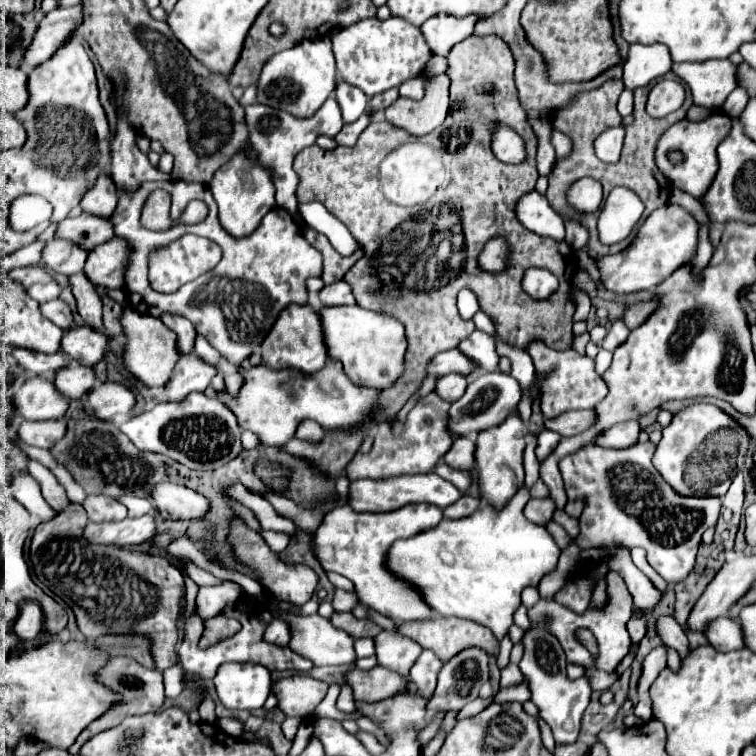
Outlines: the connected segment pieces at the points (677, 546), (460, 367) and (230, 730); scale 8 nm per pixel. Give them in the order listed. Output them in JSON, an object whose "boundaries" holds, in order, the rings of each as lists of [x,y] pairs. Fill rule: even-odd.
{"boundaries":[[[[651,441],[635,443],[627,449],[607,449],[599,445],[585,445],[579,451],[563,457],[559,461],[559,471],[563,475],[565,491],[569,501],[581,499],[585,509],[581,513],[581,533],[575,539],[581,549],[591,547],[643,547],[647,551],[649,565],[667,581],[679,583],[683,581],[695,567],[697,547],[701,545],[701,535],[717,525],[721,499],[719,497],[687,497],[673,491],[673,487],[657,473],[655,465],[651,463],[657,445]]],[[[457,349],[451,351],[443,351],[437,353],[427,367],[427,375],[435,375],[435,377],[443,377],[447,373],[461,373],[461,375],[469,375],[475,371],[475,363],[471,359],[467,359],[465,355],[461,355]]],[[[227,717],[227,719],[217,719],[217,725],[223,733],[231,735],[231,737],[243,737],[245,735],[245,723],[239,721],[239,719],[233,719],[233,717]]]]}

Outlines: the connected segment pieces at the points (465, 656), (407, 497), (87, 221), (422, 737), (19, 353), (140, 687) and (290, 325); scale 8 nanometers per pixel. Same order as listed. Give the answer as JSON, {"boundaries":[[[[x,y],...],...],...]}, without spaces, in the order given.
{"boundaries":[[[[467,647],[449,659],[439,671],[439,681],[429,713],[459,711],[479,697],[481,685],[489,679],[489,655],[481,647]]],[[[425,473],[425,475],[402,475],[391,479],[355,479],[349,485],[347,505],[353,511],[371,511],[371,513],[383,513],[389,509],[393,511],[407,503],[431,503],[443,509],[449,503],[455,503],[459,497],[461,491],[453,483],[441,479],[435,473]]],[[[81,213],[75,219],[63,219],[57,223],[55,239],[65,239],[79,245],[83,251],[93,251],[97,245],[109,241],[113,237],[113,229],[109,227],[109,219],[97,219],[95,215]]],[[[439,712],[435,715],[430,725],[427,725],[423,731],[419,734],[419,744],[421,747],[425,746],[441,728],[442,721],[445,717],[445,713]]],[[[13,349],[11,357],[27,371],[33,371],[35,375],[51,375],[53,371],[57,371],[57,367],[67,365],[67,359],[61,353],[53,353],[53,355],[45,355],[45,353],[37,353],[37,351],[29,351],[29,349]]],[[[111,657],[109,663],[105,665],[105,669],[101,667],[99,673],[97,673],[97,681],[105,687],[109,687],[111,691],[115,691],[121,701],[117,705],[113,705],[111,709],[107,709],[101,717],[97,717],[93,723],[89,723],[81,735],[75,739],[75,743],[67,749],[69,753],[79,753],[79,747],[95,733],[99,731],[105,731],[109,727],[115,727],[117,723],[121,723],[121,719],[129,717],[129,715],[143,715],[143,713],[149,713],[149,711],[159,711],[161,705],[163,705],[163,699],[165,699],[165,693],[163,693],[163,675],[161,671],[151,671],[151,669],[145,669],[143,665],[139,665],[135,659],[129,659],[129,657]]],[[[289,305],[281,311],[277,323],[271,327],[269,335],[261,343],[261,355],[267,367],[271,369],[297,369],[303,373],[317,373],[325,367],[325,343],[321,343],[321,323],[317,319],[317,311],[309,305]]]]}

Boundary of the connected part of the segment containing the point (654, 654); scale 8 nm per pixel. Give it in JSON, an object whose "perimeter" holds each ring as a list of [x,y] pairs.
{"perimeter":[[[665,645],[657,647],[655,651],[651,651],[645,657],[645,661],[643,661],[643,675],[641,675],[641,683],[639,683],[639,693],[645,693],[651,687],[651,683],[655,681],[655,677],[659,675],[659,671],[665,669],[665,665],[667,665],[665,657],[667,657],[665,655]]]}

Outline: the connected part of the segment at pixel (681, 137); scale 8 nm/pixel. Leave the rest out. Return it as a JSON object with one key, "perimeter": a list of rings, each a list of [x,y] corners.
{"perimeter":[[[711,115],[703,121],[679,121],[671,125],[659,139],[655,151],[655,163],[659,171],[673,183],[673,187],[693,195],[697,201],[705,201],[705,193],[713,183],[717,173],[717,145],[729,135],[731,117],[729,115]]]}

